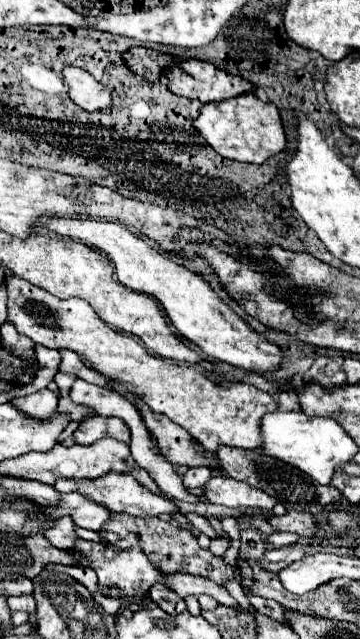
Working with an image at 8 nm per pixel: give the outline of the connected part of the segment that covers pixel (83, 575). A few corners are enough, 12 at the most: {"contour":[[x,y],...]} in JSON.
{"contour":[[55,565],[53,573],[67,573],[91,593],[99,591],[97,575],[89,567]]}

